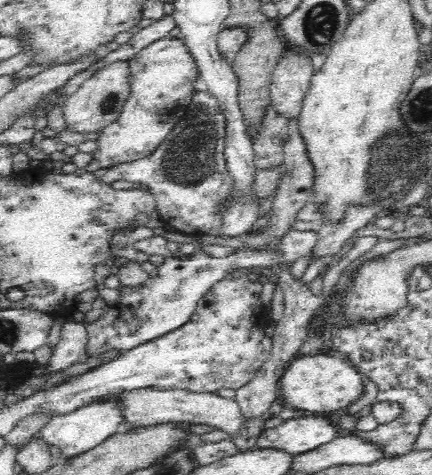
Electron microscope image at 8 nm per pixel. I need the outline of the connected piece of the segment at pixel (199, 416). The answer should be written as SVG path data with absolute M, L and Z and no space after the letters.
M155 387L141 388L131 391L121 391L124 416L126 422L134 427L154 426L167 423L184 423L190 425L205 424L217 430L227 432L240 451L256 447L257 438L267 428L270 415L248 418L243 415L241 405L235 399L223 398L219 394L197 393L185 389L158 389Z

